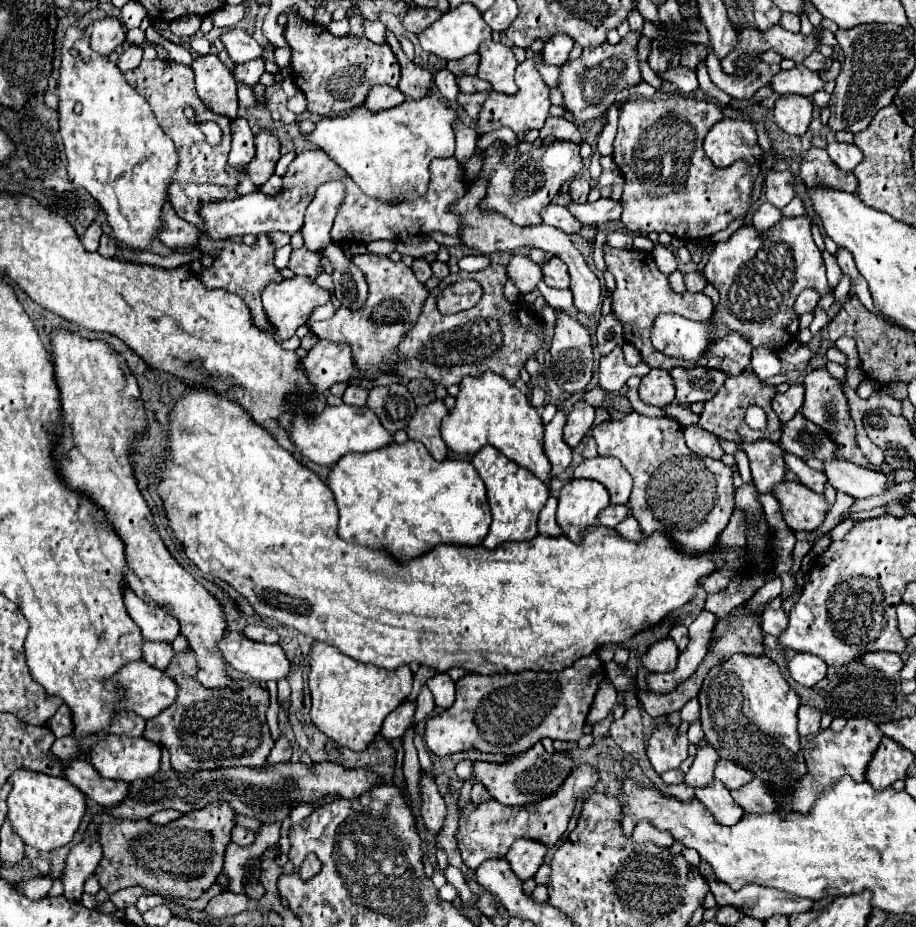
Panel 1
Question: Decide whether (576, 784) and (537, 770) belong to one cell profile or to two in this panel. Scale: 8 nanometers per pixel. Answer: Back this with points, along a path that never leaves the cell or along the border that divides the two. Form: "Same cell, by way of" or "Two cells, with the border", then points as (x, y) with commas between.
Two cells, with the border (491, 799), (497, 800), (503, 805), (515, 807), (542, 803), (560, 790), (568, 776), (575, 770), (575, 767)

